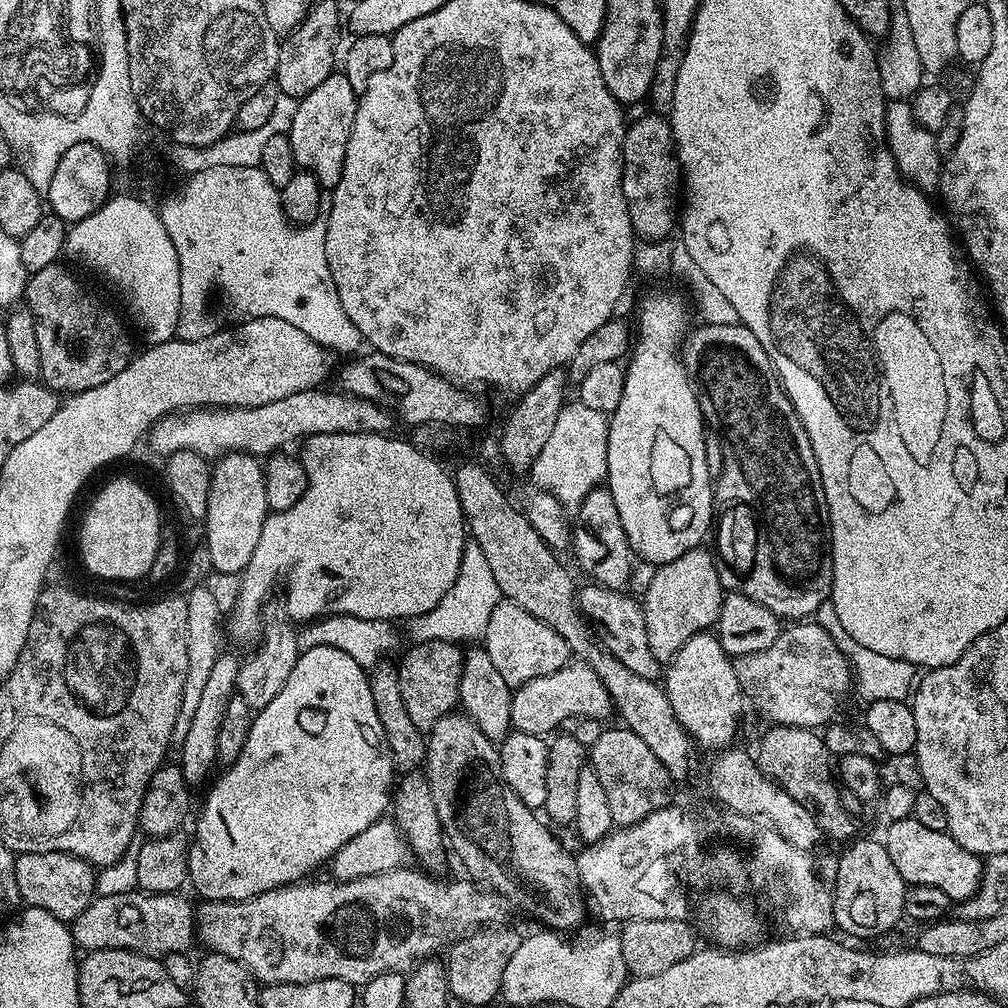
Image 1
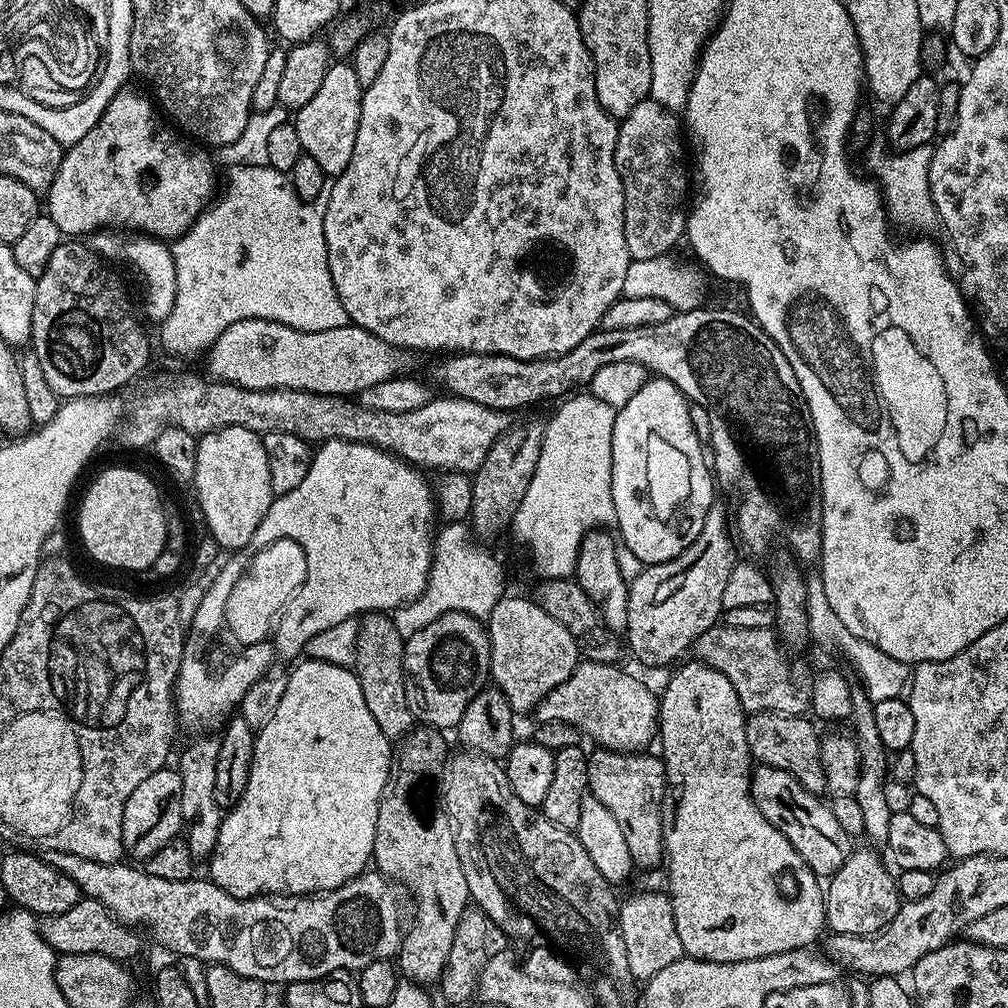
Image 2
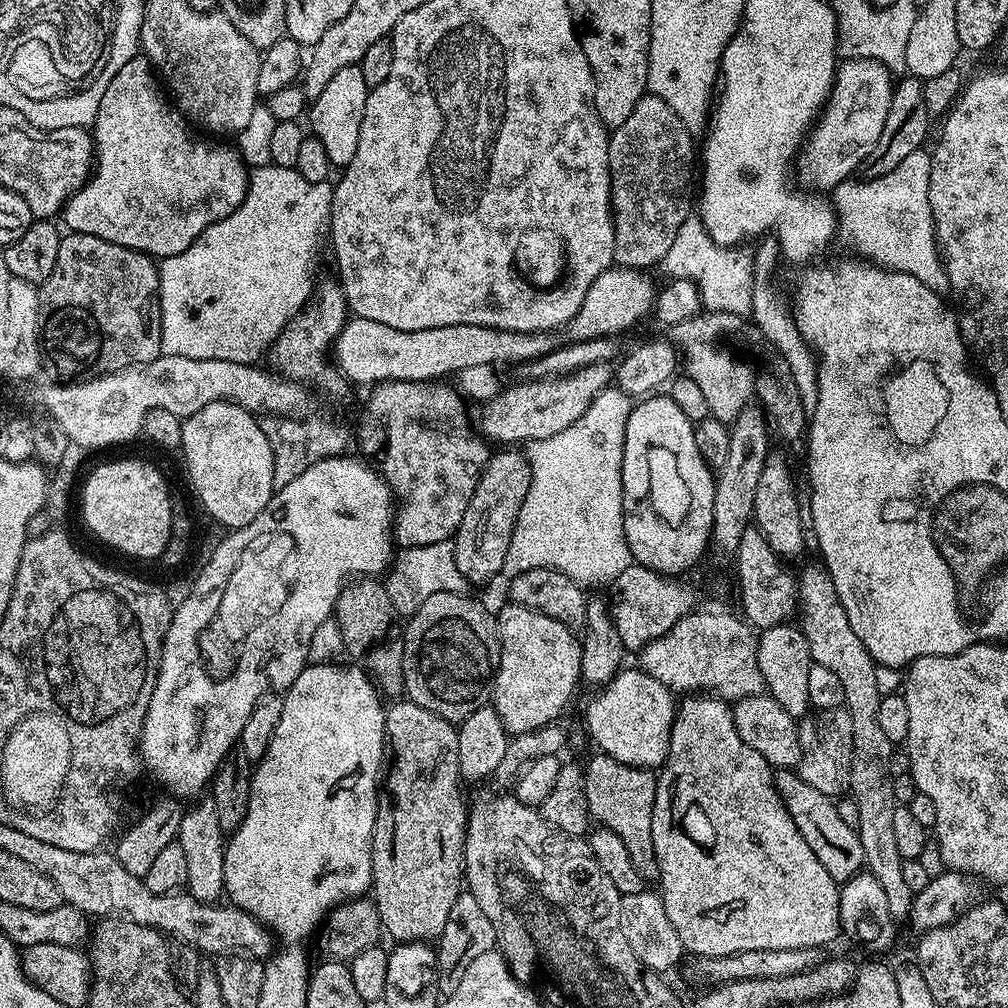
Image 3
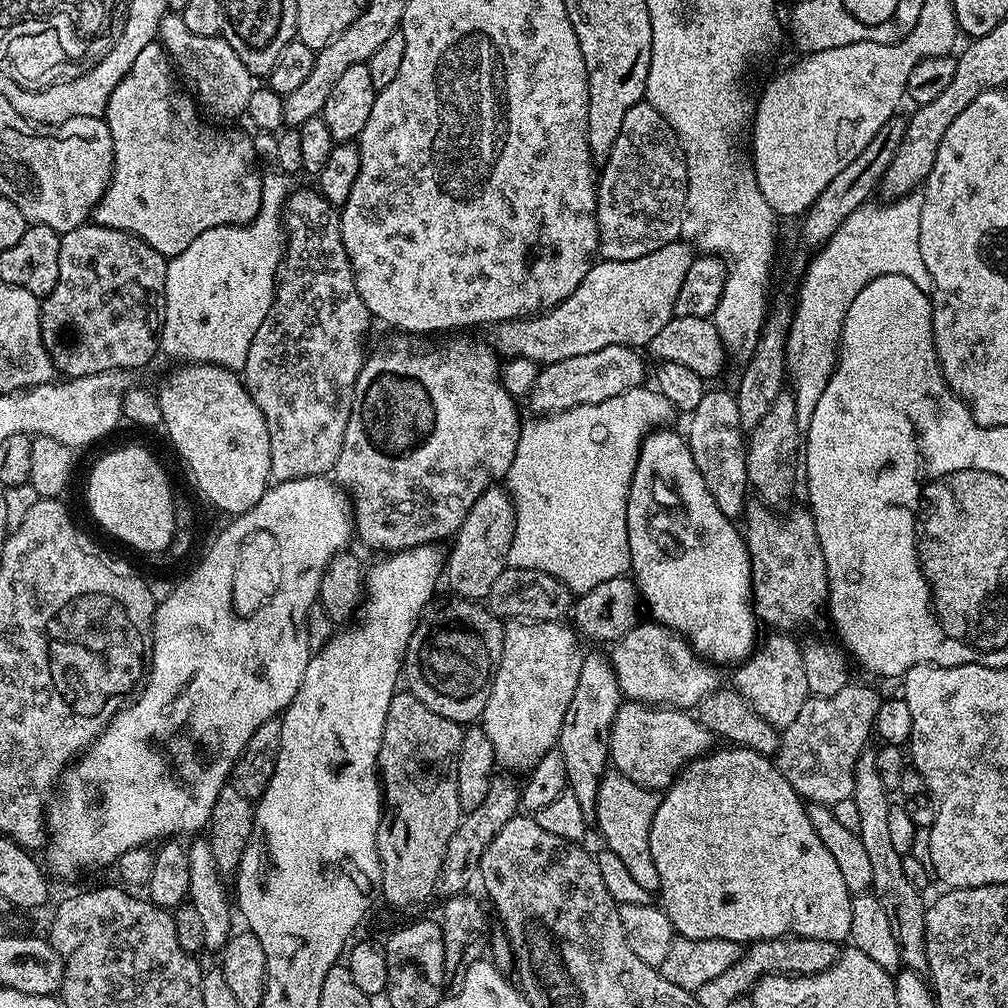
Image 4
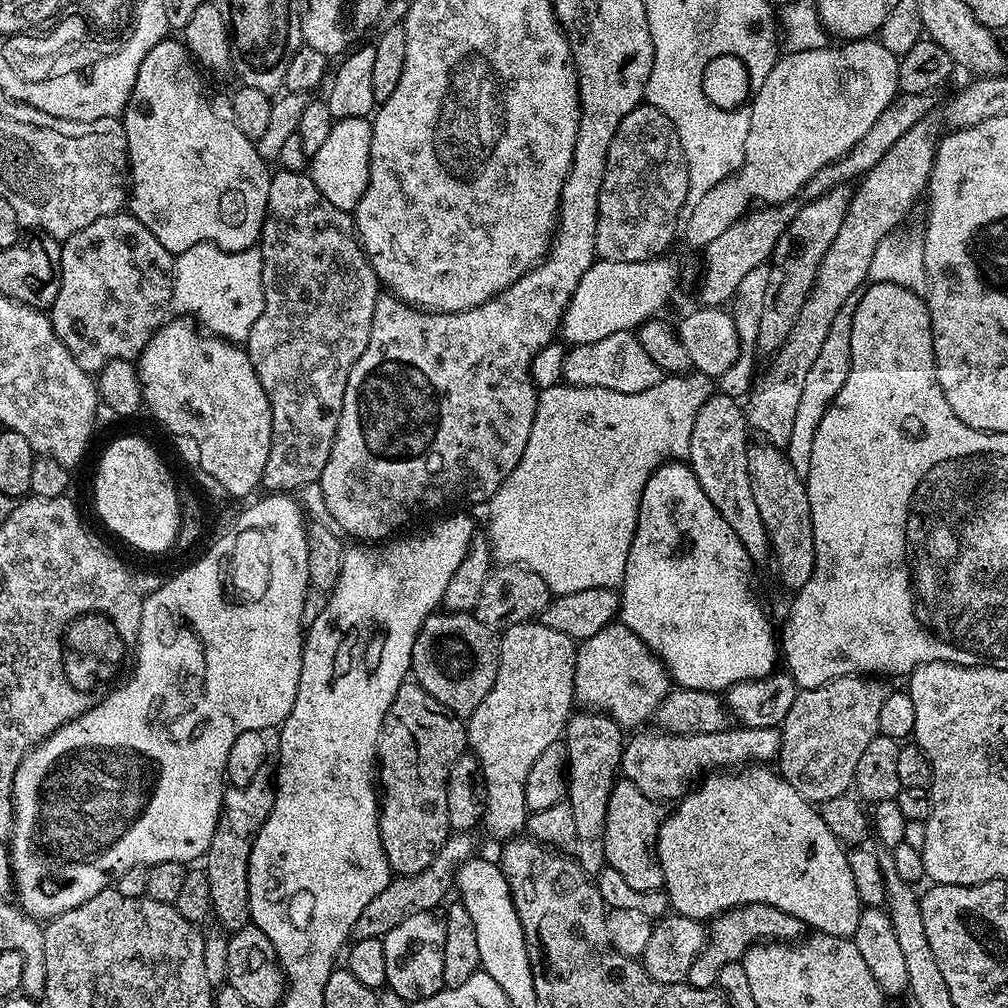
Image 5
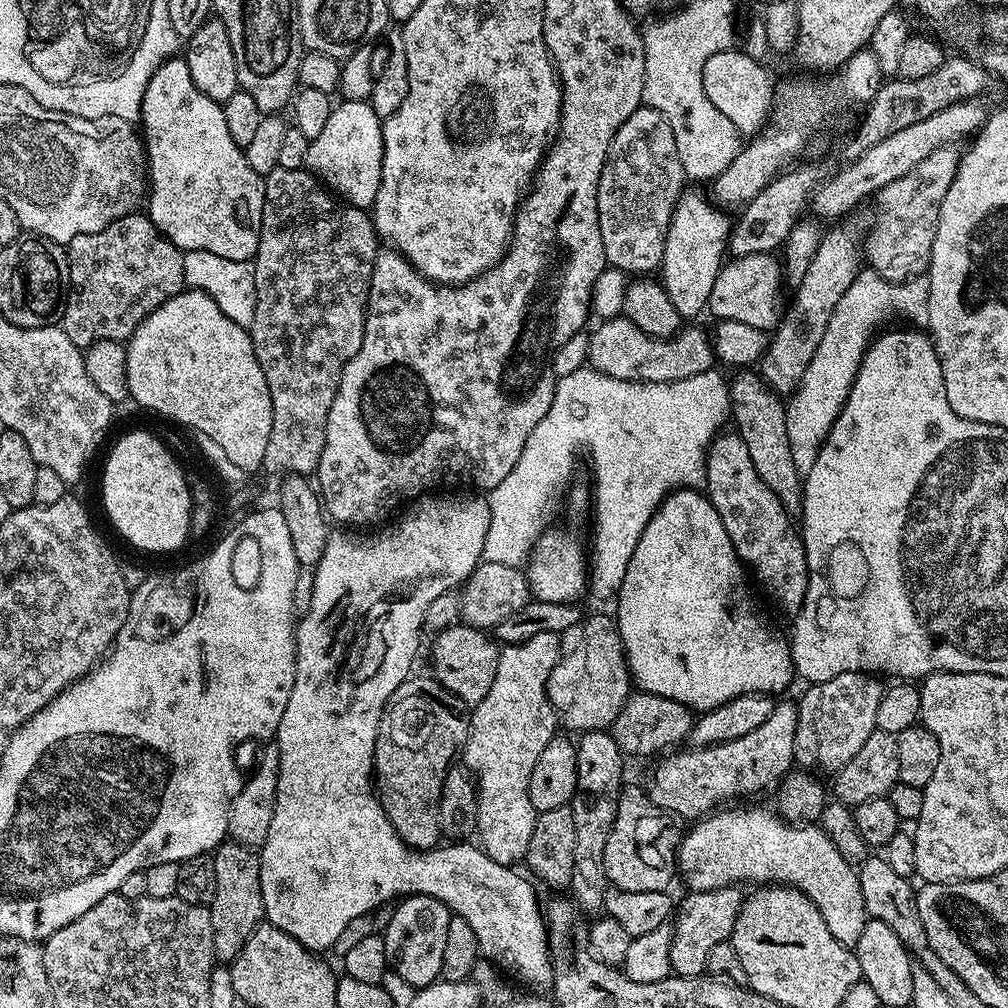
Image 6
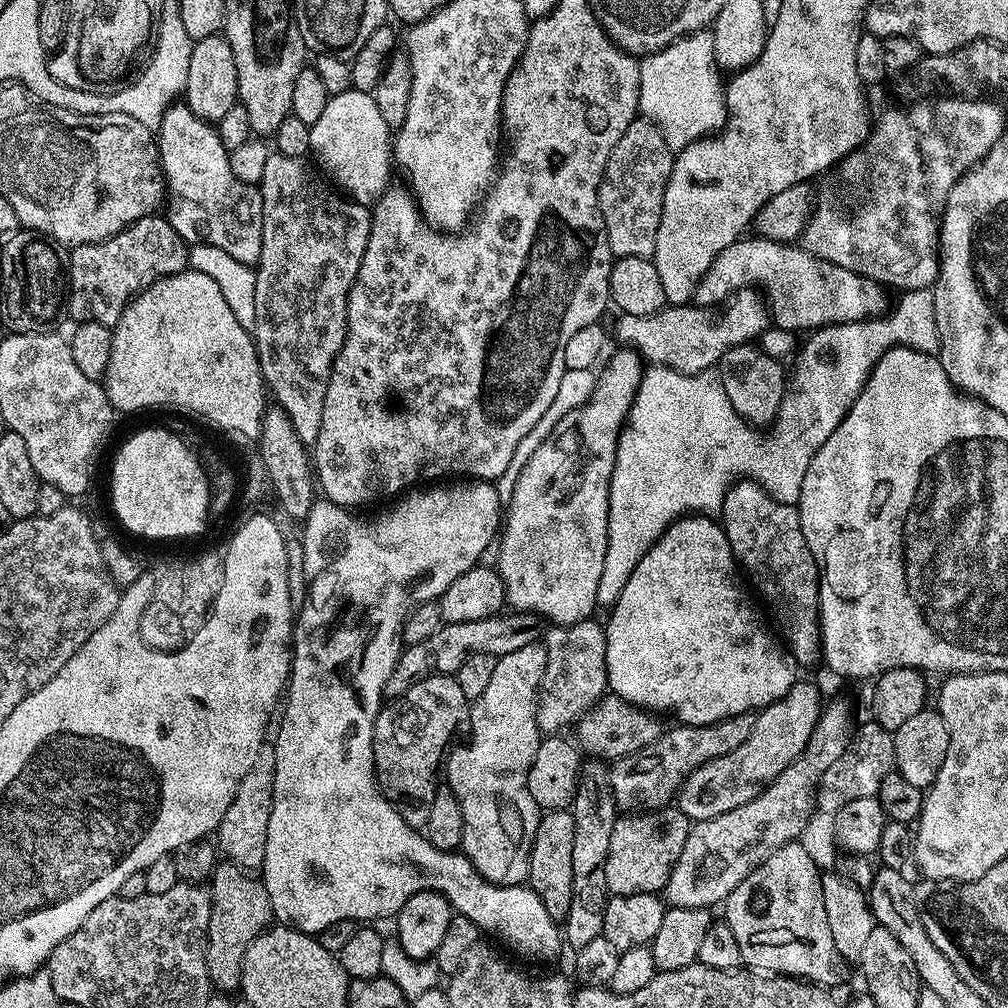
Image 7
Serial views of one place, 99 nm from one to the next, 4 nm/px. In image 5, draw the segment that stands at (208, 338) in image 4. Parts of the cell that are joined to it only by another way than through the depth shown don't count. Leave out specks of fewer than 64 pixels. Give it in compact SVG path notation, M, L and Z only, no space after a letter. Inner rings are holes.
M195 244L174 260L172 308L191 318L205 333L221 340L247 341L264 309L262 262L259 247L227 252L216 244Z

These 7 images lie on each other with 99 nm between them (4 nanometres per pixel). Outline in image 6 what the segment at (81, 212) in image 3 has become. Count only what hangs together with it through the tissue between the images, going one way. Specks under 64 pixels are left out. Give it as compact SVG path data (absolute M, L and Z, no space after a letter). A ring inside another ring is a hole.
M173 58L166 61L162 66L158 66L158 70L154 72L154 78L150 78L150 86L146 88L138 124L142 129L144 151L148 161L148 183L150 185L146 193L146 215L148 219L152 220L158 231L167 240L174 242L174 246L183 253L202 251L218 254L218 258L251 261L255 257L260 241L260 223L262 222L262 206L264 205L264 177L256 173L254 166L250 166L244 149L240 148L238 142L234 142L234 138L230 136L230 129L226 126L223 103L214 98L206 98L206 94L202 94L202 90L198 90L198 86L194 84L194 78L190 78L190 66L185 60Z

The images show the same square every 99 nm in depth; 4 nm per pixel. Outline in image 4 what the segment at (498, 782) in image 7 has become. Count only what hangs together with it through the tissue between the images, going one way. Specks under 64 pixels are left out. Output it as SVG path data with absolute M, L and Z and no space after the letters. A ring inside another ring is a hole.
M510 620L504 624L502 658L496 667L490 698L482 717L484 733L494 746L496 763L501 769L512 774L527 774L551 748L557 747L562 718L566 718L566 706L570 706L570 698L574 698L574 690L578 687L578 674L582 671L585 649L580 648L580 644L582 645L581 637L564 622Z

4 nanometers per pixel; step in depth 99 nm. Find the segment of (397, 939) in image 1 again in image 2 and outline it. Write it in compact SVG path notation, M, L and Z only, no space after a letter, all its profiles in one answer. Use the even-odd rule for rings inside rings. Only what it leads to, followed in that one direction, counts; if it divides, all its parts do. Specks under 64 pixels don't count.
M44 852L42 858L57 872L73 880L87 899L102 902L102 906L106 906L106 910L110 910L123 924L139 926L145 933L148 931L162 947L177 952L177 957L198 958L205 965L225 964L230 970L246 978L260 980L265 986L287 986L335 972L356 974L360 969L370 966L370 962L392 960L404 942L406 928L403 923L400 925L397 885L375 870L365 870L334 890L311 896L251 896L248 900L239 900L226 894L226 890L208 878L154 878L154 874L147 870L140 869L139 872L131 868L136 866L128 862L90 862L90 858L78 858L78 854L65 852Z

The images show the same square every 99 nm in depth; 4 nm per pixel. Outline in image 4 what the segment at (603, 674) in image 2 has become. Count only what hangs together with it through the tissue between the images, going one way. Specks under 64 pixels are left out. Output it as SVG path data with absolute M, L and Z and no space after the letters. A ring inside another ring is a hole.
M635 702L621 703L608 739L611 767L626 774L630 782L653 790L668 789L688 761L697 760L713 748L711 730L691 711Z

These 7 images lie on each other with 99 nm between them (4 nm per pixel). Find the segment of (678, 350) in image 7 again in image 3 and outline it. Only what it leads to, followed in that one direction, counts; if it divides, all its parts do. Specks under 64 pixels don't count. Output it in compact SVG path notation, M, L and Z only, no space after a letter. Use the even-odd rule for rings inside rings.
M607 363L582 366L582 370L555 376L552 380L516 382L513 388L505 387L481 407L484 409L480 412L479 435L496 446L520 446L520 443L554 438L554 434L562 434L566 426L574 426L574 422L586 414L594 398L605 392L613 380L613 365Z

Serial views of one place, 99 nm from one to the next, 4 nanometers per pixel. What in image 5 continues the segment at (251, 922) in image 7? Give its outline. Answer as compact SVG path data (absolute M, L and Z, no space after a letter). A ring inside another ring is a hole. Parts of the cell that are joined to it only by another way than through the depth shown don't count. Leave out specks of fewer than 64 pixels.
M221 811L220 821L214 830L214 838L206 853L206 873L209 878L211 913L215 923L231 934L244 928L252 919L250 914L250 878L248 863L254 839L254 825L236 816L234 811Z

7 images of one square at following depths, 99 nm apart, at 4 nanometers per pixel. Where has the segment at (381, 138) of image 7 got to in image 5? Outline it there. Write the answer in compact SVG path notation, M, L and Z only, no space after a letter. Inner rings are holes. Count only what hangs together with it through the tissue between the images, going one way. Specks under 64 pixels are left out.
M346 118L333 123L326 142L308 162L306 175L318 186L326 202L338 206L338 210L355 213L358 202L370 178L370 138L372 121L368 118Z

